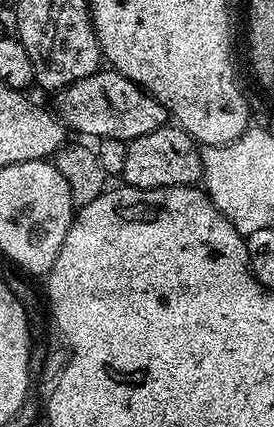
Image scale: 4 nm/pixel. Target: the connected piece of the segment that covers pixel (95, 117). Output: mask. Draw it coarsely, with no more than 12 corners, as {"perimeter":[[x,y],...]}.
{"perimeter":[[112,69],[56,96],[59,118],[94,140],[166,126],[154,95]]}

